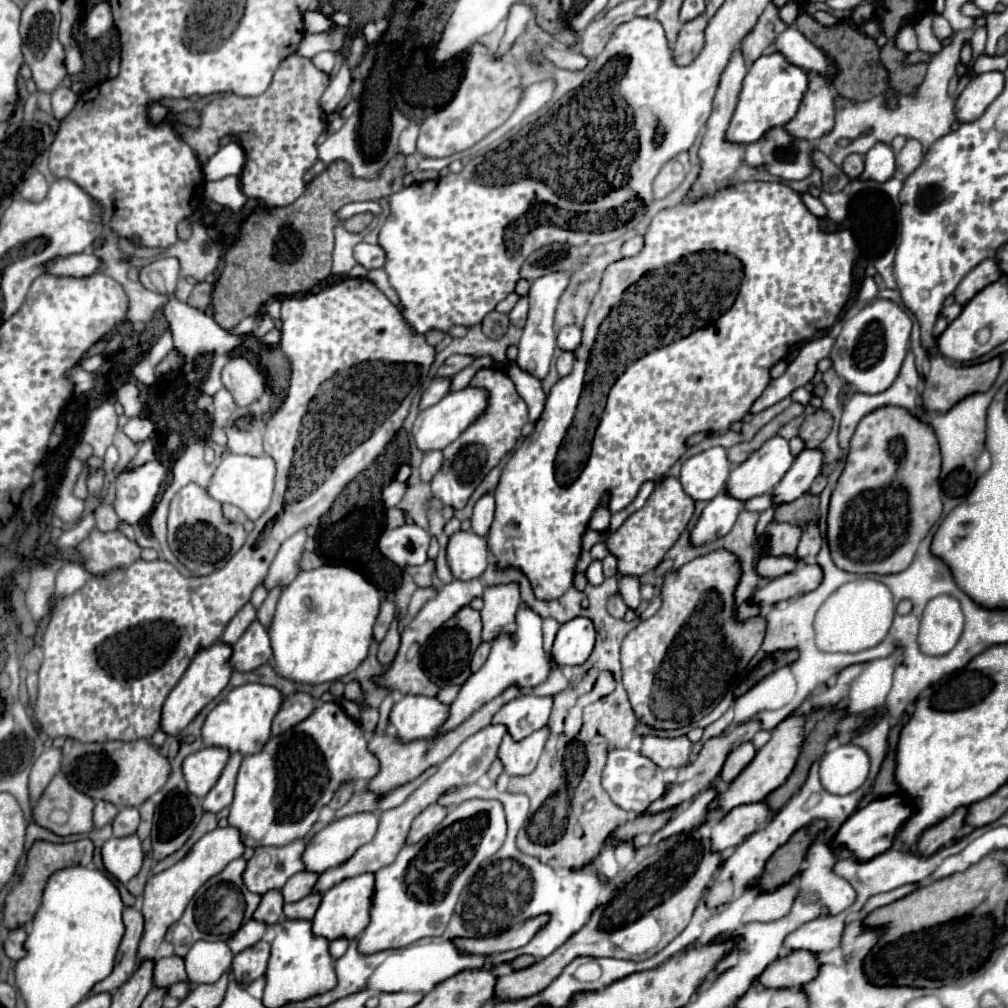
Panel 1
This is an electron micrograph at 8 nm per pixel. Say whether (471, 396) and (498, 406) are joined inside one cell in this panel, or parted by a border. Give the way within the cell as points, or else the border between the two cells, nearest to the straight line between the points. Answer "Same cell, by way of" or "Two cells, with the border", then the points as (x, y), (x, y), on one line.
Two cells, with the border (443, 451), (451, 442), (455, 442), (469, 426), (477, 422), (489, 407), (489, 391), (483, 387), (471, 385)

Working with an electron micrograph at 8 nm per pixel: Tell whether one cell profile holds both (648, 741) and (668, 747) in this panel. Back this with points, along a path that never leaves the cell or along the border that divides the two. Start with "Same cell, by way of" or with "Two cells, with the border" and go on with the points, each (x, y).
Same cell, by way of (658, 745)

